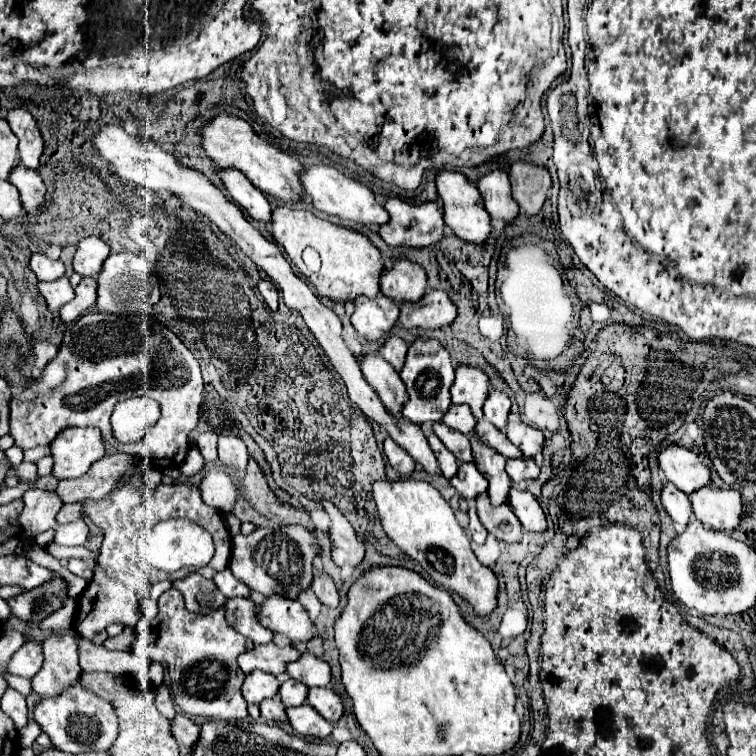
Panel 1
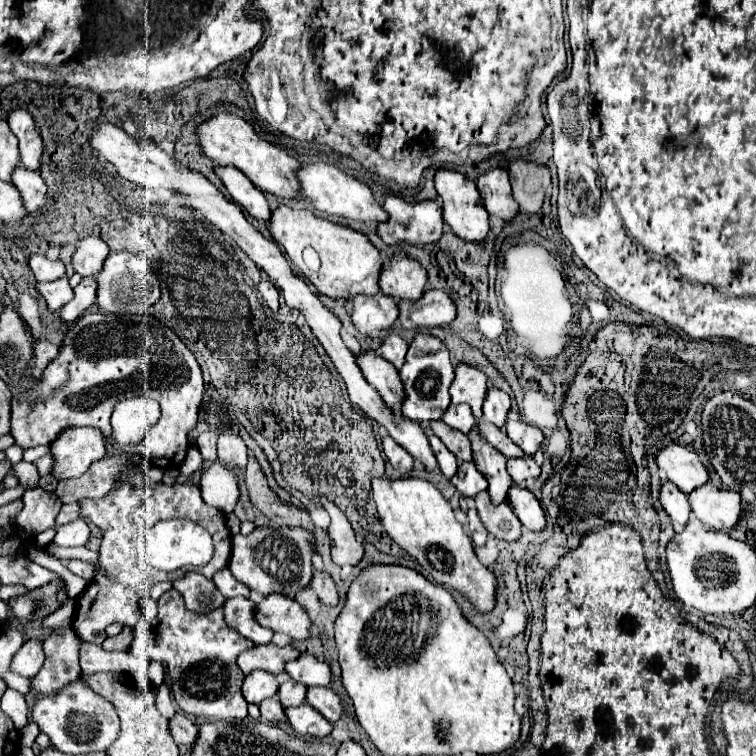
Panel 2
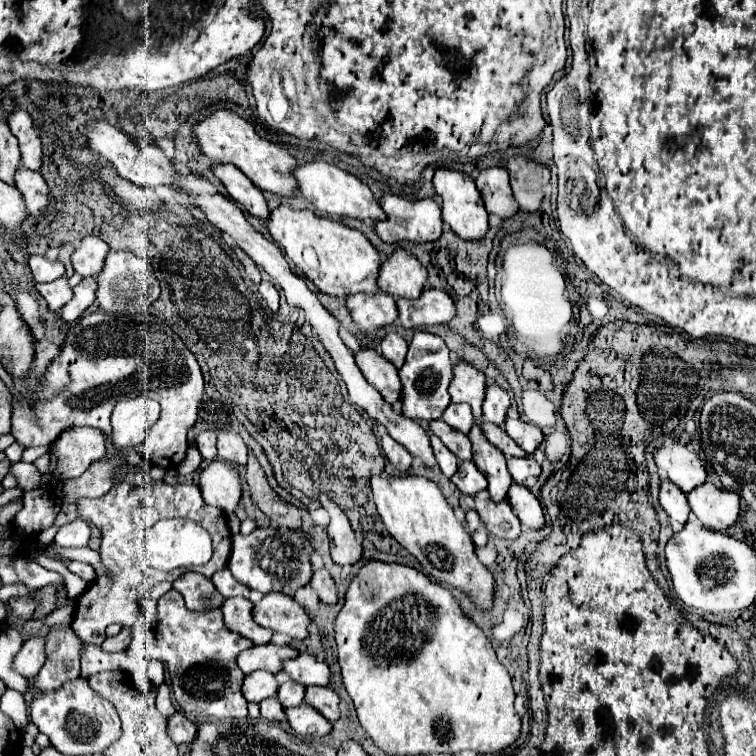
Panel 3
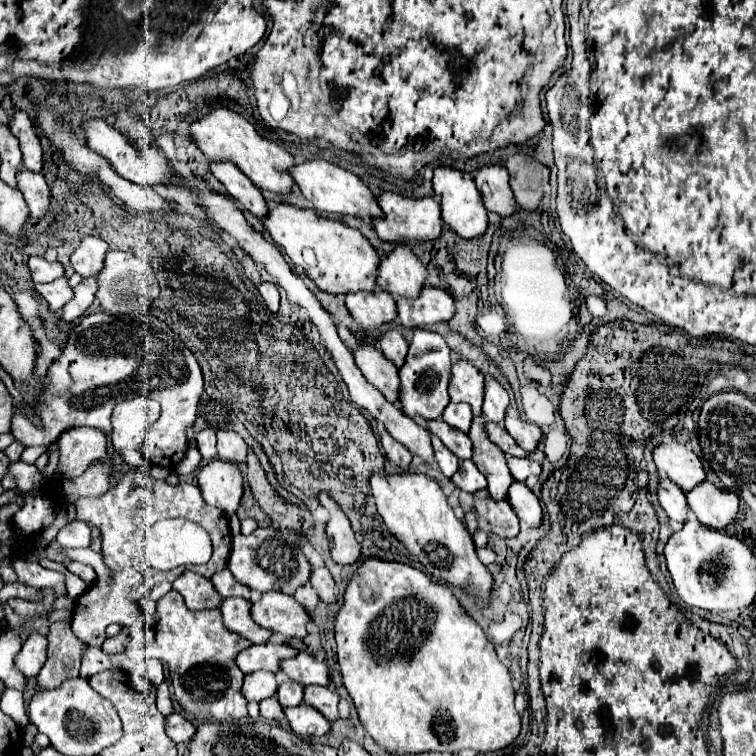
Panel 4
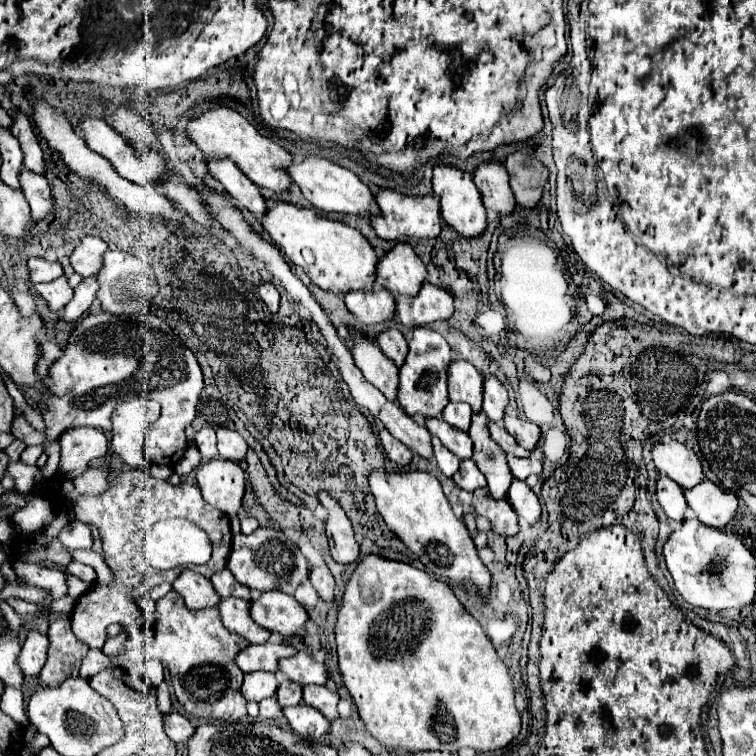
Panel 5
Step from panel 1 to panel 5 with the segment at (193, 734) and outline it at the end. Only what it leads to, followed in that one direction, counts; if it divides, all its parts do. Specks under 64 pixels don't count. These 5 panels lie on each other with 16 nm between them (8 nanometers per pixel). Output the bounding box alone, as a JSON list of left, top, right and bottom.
[164,710,196,742]

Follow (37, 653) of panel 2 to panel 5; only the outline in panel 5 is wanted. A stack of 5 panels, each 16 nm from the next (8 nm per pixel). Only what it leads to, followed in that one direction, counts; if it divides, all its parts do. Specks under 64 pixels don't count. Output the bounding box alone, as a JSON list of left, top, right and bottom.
[16,632,48,676]

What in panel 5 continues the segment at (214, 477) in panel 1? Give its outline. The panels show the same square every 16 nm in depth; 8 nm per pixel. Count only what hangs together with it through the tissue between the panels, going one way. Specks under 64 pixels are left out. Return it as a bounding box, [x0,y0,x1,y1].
[196,460,244,516]

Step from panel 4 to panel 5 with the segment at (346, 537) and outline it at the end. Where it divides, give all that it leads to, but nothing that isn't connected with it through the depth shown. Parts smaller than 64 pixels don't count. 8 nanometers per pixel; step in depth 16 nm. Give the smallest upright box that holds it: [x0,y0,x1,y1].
[318,492,360,564]

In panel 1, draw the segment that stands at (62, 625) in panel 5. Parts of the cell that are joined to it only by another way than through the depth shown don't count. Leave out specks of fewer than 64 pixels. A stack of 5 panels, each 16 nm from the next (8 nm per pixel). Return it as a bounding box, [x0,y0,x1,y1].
[32,632,80,698]

